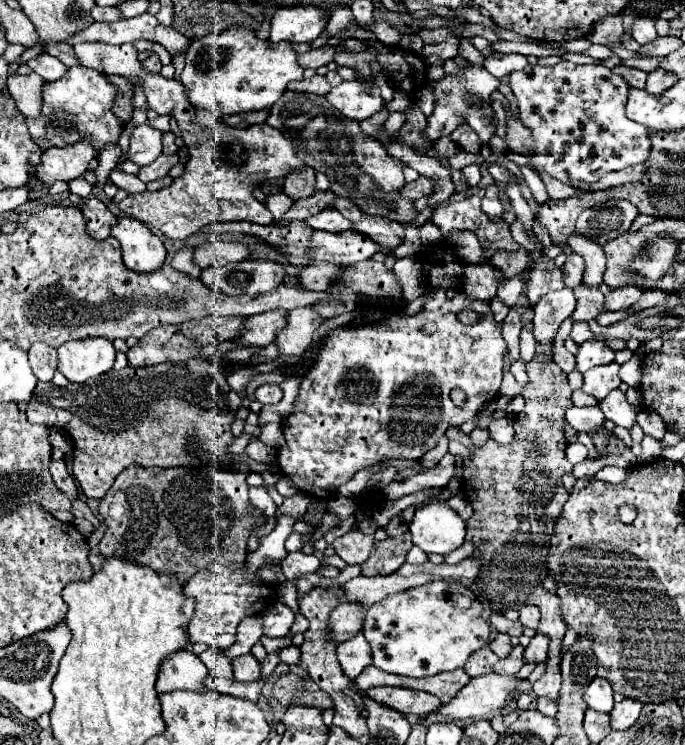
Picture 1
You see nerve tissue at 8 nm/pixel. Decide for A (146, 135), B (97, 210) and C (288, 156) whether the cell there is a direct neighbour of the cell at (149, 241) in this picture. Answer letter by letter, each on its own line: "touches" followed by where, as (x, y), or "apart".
A: apart
B: touches (111, 225)
C: touches (146, 224)

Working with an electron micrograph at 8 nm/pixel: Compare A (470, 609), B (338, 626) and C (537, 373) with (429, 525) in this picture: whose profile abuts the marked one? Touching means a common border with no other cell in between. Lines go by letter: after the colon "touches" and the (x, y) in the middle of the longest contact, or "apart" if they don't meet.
A: apart
B: apart
C: touches (465, 531)

